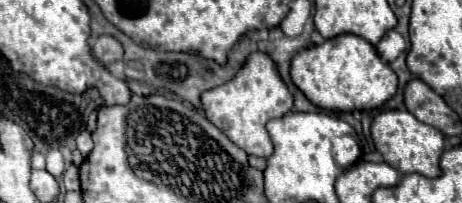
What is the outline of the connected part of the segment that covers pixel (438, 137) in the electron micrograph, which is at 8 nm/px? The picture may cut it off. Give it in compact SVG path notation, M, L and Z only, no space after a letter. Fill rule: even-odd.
M384 110L372 120L372 140L386 164L392 164L398 172L422 174L428 178L440 176L440 154L444 150L444 134L430 124L420 122L408 110Z

